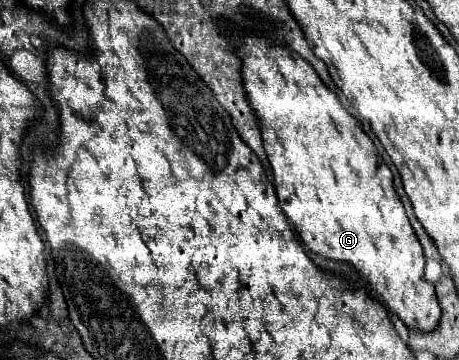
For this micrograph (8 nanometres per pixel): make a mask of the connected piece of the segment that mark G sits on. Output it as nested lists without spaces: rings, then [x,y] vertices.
[[[239,31],[235,37],[231,37],[233,45],[237,47],[239,51],[239,57],[243,61],[243,85],[245,85],[245,91],[247,91],[247,99],[251,101],[251,107],[255,111],[255,115],[261,119],[261,133],[263,133],[263,147],[267,151],[267,157],[269,157],[269,163],[271,163],[271,169],[273,169],[273,179],[275,179],[275,191],[277,191],[277,199],[279,199],[279,205],[283,209],[283,213],[287,215],[287,219],[293,223],[295,231],[299,233],[299,237],[303,239],[305,247],[309,251],[313,251],[315,255],[327,259],[327,261],[339,261],[339,263],[349,263],[353,269],[357,269],[357,273],[367,281],[367,285],[371,287],[373,293],[377,293],[385,307],[389,309],[391,315],[395,315],[397,319],[401,319],[409,329],[417,329],[421,333],[429,333],[429,331],[435,331],[435,327],[439,327],[439,321],[441,321],[441,307],[439,307],[439,301],[437,301],[437,295],[435,295],[435,285],[425,281],[425,273],[423,273],[423,267],[425,267],[425,255],[423,255],[423,249],[421,249],[421,243],[413,231],[413,227],[409,225],[409,219],[405,215],[405,209],[403,209],[403,203],[399,199],[399,195],[395,193],[393,189],[393,175],[391,175],[391,169],[385,165],[381,153],[377,151],[375,143],[371,141],[369,135],[363,133],[359,121],[355,117],[351,117],[339,103],[337,95],[333,91],[329,91],[323,81],[319,79],[319,75],[313,71],[313,67],[303,61],[295,51],[289,51],[285,45],[277,45],[277,43],[269,43],[267,39],[263,37],[257,37],[257,35],[245,35],[239,37]]]

